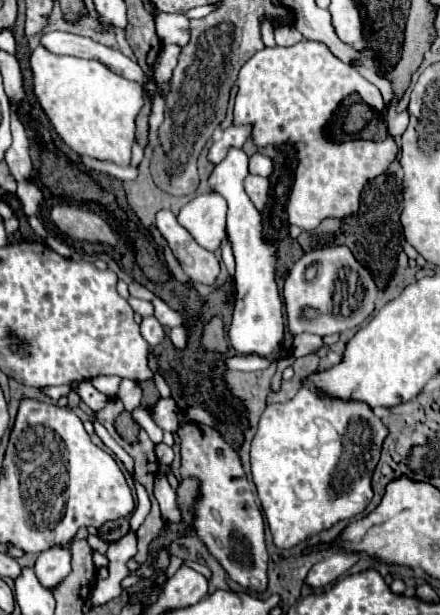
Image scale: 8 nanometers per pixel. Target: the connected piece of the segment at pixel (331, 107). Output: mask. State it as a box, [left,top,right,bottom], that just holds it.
[235,40,399,230]

